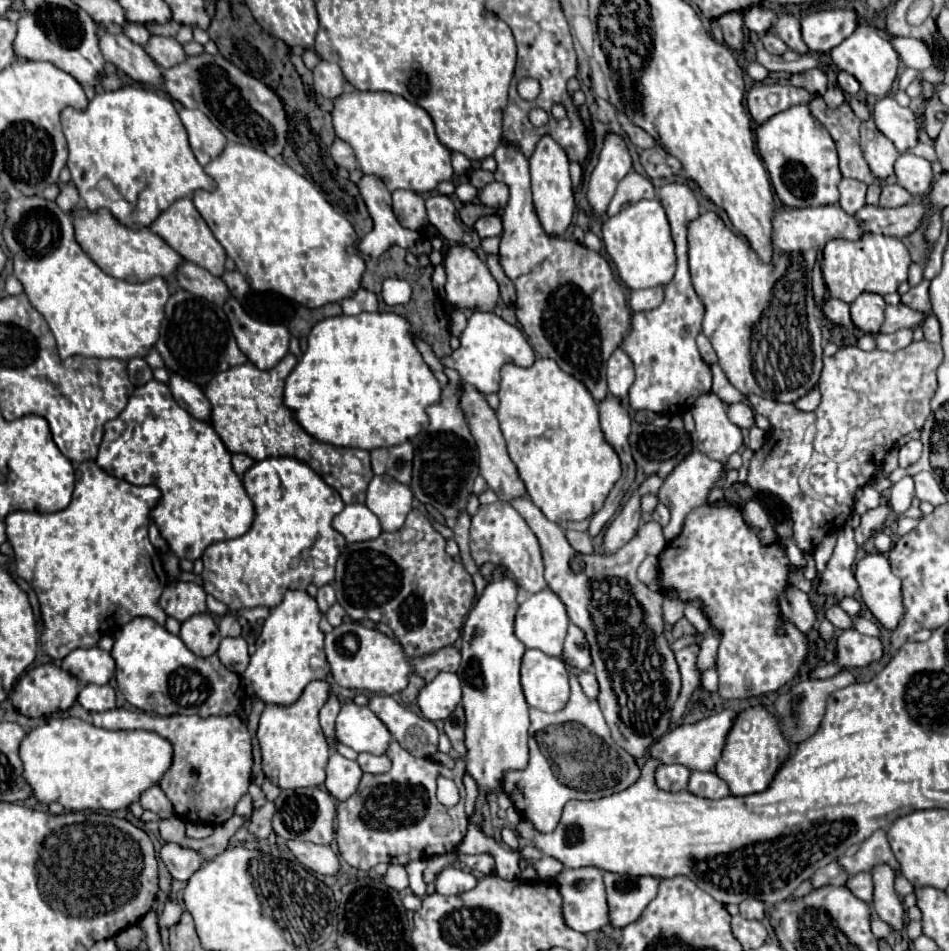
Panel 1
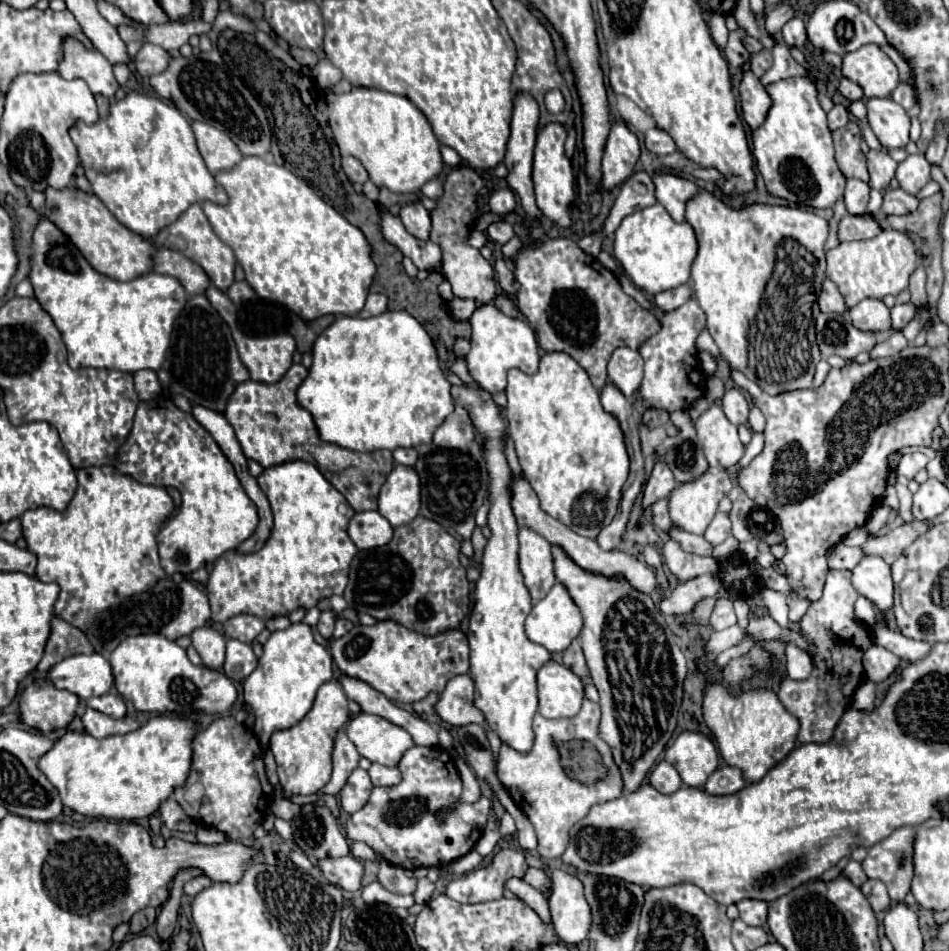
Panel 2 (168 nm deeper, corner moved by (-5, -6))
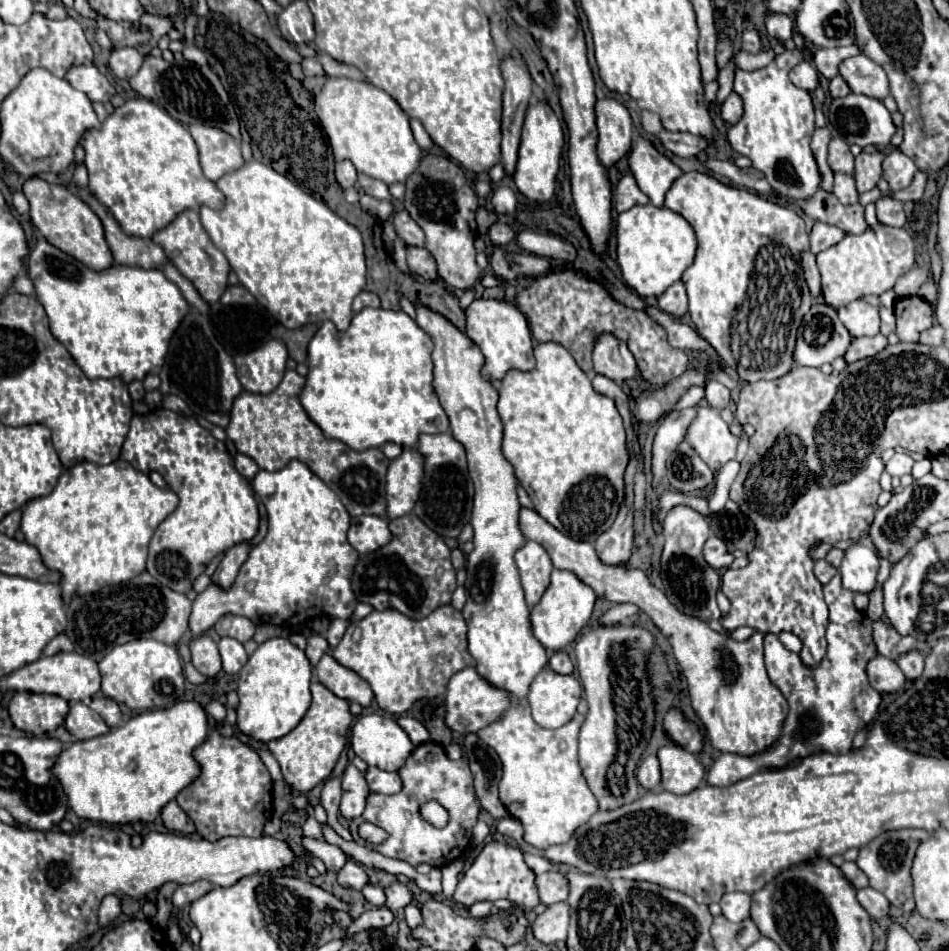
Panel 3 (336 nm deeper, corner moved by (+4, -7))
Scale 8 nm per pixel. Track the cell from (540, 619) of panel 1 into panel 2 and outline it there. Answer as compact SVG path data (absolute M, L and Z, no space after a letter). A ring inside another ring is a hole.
M556 583L552 587L552 591L534 603L530 615L526 617L526 635L530 641L546 647L550 653L562 653L570 647L572 639L578 637L582 629L582 615L580 615L580 609L574 605L572 597L568 595L566 587L562 583Z

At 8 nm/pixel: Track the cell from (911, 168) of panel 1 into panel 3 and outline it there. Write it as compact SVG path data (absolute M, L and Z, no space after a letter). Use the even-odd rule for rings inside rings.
M897 148L893 152L889 152L883 160L883 178L887 180L887 184L893 192L907 188L913 182L915 172L917 172L915 162Z

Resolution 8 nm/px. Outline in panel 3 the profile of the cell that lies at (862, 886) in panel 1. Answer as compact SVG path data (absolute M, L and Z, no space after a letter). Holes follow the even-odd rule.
M861 888L861 890L857 890L857 900L859 900L859 904L869 912L869 916L871 918L883 918L883 916L887 916L889 914L889 900L881 894L881 892L877 892L877 890L873 890L873 888Z

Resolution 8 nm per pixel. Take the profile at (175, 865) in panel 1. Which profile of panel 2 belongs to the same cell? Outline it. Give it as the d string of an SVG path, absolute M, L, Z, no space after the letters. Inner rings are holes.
M194 877L184 885L184 893L194 897L196 893L200 893L204 887L210 887L210 885L212 885L212 881L208 877Z

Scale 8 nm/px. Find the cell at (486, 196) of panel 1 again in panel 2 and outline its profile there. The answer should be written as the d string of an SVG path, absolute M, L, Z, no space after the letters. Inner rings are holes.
M508 187L498 189L498 191L494 191L494 193L490 195L488 205L490 205L490 211L492 211L492 213L496 213L496 215L506 215L506 213L514 211L514 207L516 207L516 195L514 195L514 191L508 189Z

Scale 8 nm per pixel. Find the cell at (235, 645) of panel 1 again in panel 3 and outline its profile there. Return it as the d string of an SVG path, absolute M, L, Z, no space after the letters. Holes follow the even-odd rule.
M221 638L219 640L219 652L223 658L223 670L227 674L237 674L245 662L247 662L247 652L243 648L241 642L237 642L235 638Z

